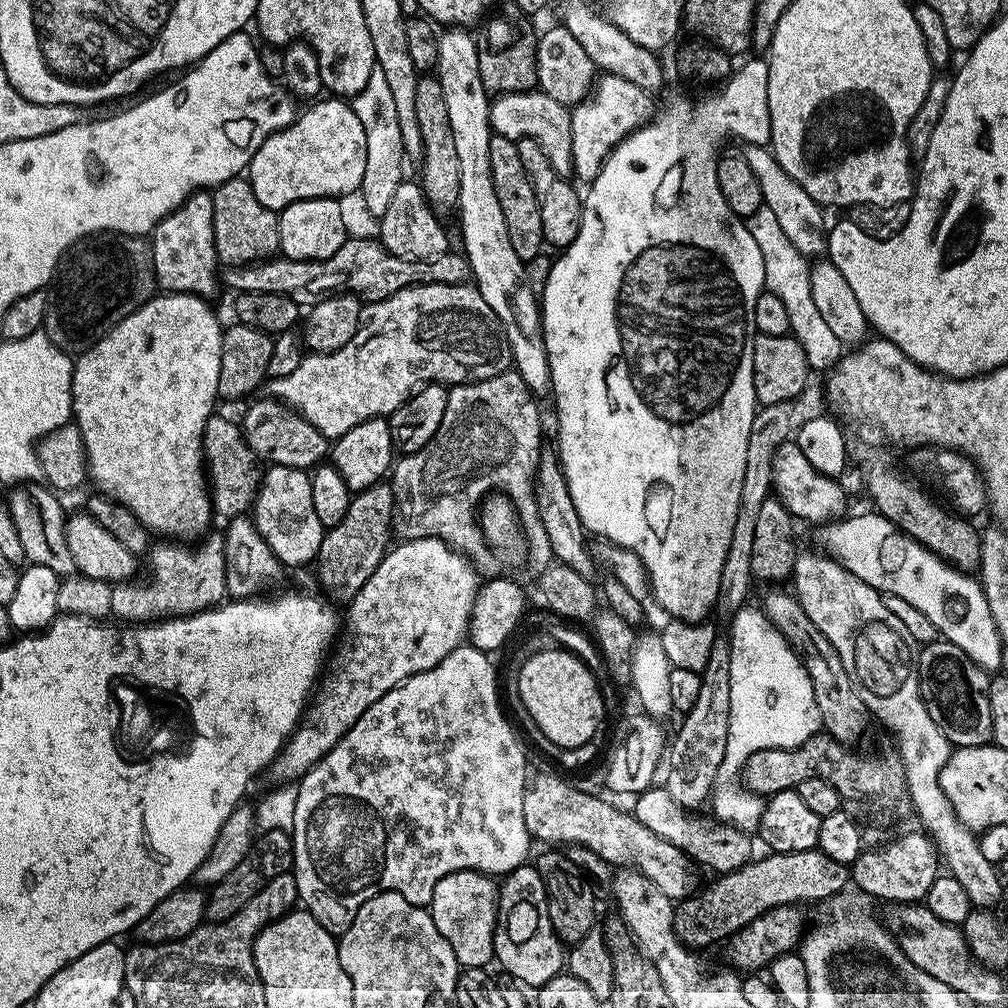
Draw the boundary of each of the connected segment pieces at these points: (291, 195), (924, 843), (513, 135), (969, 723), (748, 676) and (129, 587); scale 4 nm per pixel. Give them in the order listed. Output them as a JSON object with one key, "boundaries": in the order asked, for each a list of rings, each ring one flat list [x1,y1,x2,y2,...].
{"boundaries":[[[320,98,313,108,299,113,296,121,289,128,278,130,258,146,254,158,246,169,246,178,254,190,254,198,262,202,270,211,279,213,281,208,290,206,306,198,331,196,345,198,359,189,362,178,366,174,366,130,362,130,362,122,358,122,358,114,354,114,351,103,344,98]],[[904,832,877,848,865,847,859,858,850,866,850,880,868,896,878,900,890,900,890,904,914,904,927,897,934,878,942,875,942,857,928,832]],[[539,90,525,92,501,92,491,101,489,122,495,135,505,136,511,140,521,140,523,136,534,138,542,150,546,150,546,158,550,158,550,166,559,176,568,178,573,175,572,151,570,150,570,122,572,114,569,105,554,102,550,94]],[[935,638,919,649,920,693,930,714,956,748,982,746,992,739,994,718,990,712,990,676,949,640]],[[745,606,736,613,730,635,732,658,730,662,730,730,726,742,726,754,720,767,718,783,710,797,711,811,717,821,730,824,741,830,760,828,760,819,764,814,765,801,755,792,747,791,742,783,742,769,752,752,767,748,797,748,802,742,817,735,822,723,818,704,815,702,814,686,811,684,807,666,802,662,800,653,788,643,768,620,767,614,759,607]],[[209,531,197,544,160,543,164,544,153,543,146,553,148,573,144,577,112,584,110,606,117,621,142,624,174,616,193,616,195,612,217,607,228,596,226,546,219,531]]]}

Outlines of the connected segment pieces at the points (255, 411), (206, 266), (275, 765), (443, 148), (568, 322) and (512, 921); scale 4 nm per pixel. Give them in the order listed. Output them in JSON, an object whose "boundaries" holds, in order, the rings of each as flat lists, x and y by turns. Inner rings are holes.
{"boundaries":[[[253,399,253,404,245,410,244,420,242,419,244,440,257,458,261,461,268,460,269,465,281,464,311,470,329,455,329,441,305,416,295,412,281,400,263,399]],[[199,190,187,196,168,216,156,223,156,227,150,233,150,243,154,254,156,283,165,293,190,292,193,296,212,298,216,287,221,287,222,276,218,271,214,244,214,202,211,191]],[[433,536,404,540,398,544,389,547,382,562,378,562,378,570,366,578,366,586,362,586,362,590,358,590,358,594,347,605,348,633,342,636,345,644,341,643,335,649,332,669,330,664,326,675,319,681,304,719,272,761,270,773,273,781,299,781,344,737,346,730,350,730,350,726,354,726,354,722,358,722,358,718,362,718,362,714,366,714,366,710,370,710,370,706,382,698,382,694,394,690,394,686,401,684,407,676,438,666,446,654,465,643,472,622,472,603,482,583,482,576,476,573,477,565,463,552,456,551,446,541]],[[424,74,419,77,414,107,418,126,422,130,422,144,424,146,424,159,422,161,422,167,424,167,423,191,437,209,455,209,459,202,457,147,454,146,453,131,450,130,446,97,442,92,442,84,436,74]],[[748,60,744,65,739,65,738,70,733,71,727,80,719,85,717,92,704,92,691,100,684,92,672,92,663,101,659,101,658,107,651,120,647,124,641,124,634,129,615,149,604,159,602,170,587,185,588,196,583,197,580,210,580,225,578,226,578,238,570,242,570,246,559,253,560,256,551,261,549,276,544,282,542,289,542,325,545,342,545,350,549,360,549,372,552,375,551,395,556,396,556,424,560,427,560,448,558,447,558,459,564,469,566,486,570,486,570,498,574,498,574,510,582,518,585,529,593,537,612,540,621,544,624,548,634,550,638,558,642,558,642,564,648,571,648,586,651,595,669,612,668,616,691,622,700,622,709,611,715,609,716,599,720,596,720,579,722,578,722,566,726,566,726,556,730,540,734,534,734,524,738,522,738,508,742,498,742,478,746,474,746,446,750,438,750,430,754,426,754,418,758,401,754,390,754,341,757,338,756,323,754,322,754,306,758,306,760,293,765,291,764,286,764,263,762,262,762,250,758,250,758,242,754,242,754,234,750,234,747,223,741,217,736,216,730,210,726,198,722,198,722,190,718,190,718,170,716,162,720,147,724,144,727,136,741,136,748,144,767,145,772,138,770,130,770,106,768,105,768,61]],[[526,862,503,877,498,888,498,911,496,913,496,933,494,934,494,960,501,964,521,985,529,984,532,990,538,989,550,978,560,975,566,968,566,945,558,938,550,922,550,910,546,898,547,886,535,863]]]}

